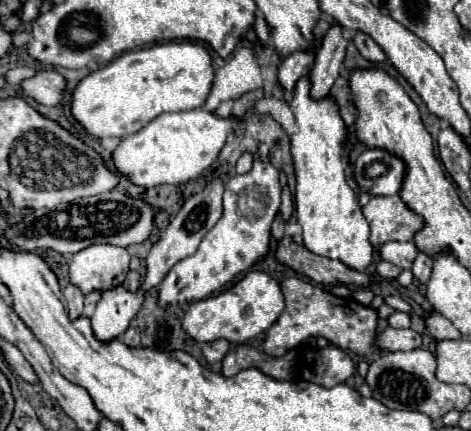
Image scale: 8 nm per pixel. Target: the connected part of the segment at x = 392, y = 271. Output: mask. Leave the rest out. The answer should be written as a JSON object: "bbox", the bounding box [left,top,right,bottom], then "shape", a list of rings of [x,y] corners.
{"bbox":[376,261,402,279],"shape":[[[380,261],[380,263],[376,265],[376,273],[378,273],[380,277],[384,277],[384,279],[396,279],[396,277],[402,273],[402,269],[396,267],[396,265],[392,265],[390,261]]]}

